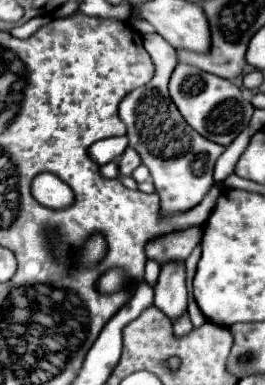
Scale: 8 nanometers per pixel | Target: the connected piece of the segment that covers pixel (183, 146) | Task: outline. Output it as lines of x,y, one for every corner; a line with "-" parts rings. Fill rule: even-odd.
147,34
143,39
143,46
155,65
154,78
120,102
120,118
128,128
128,146
140,154
142,164
150,170
162,212
172,214
190,210
204,198
214,184
214,162
224,148
192,130
168,96
168,80
178,64
176,50
160,34

